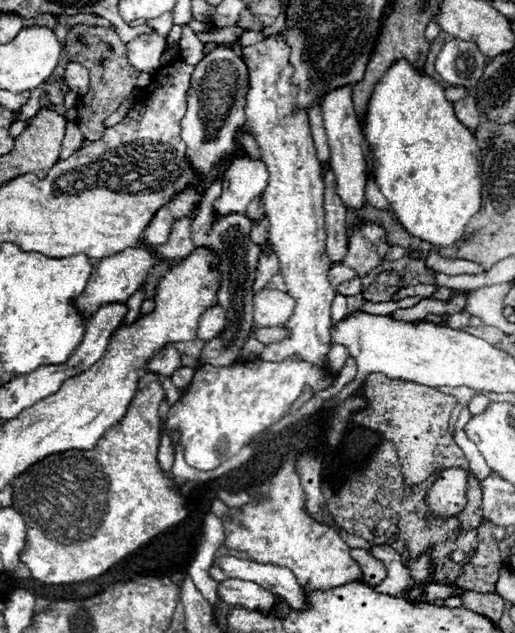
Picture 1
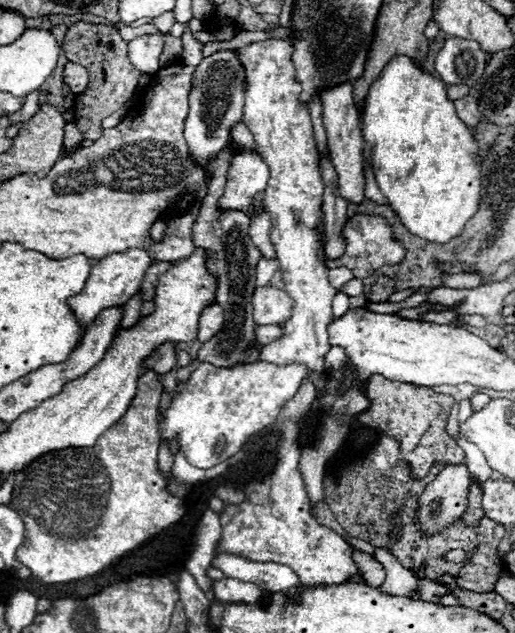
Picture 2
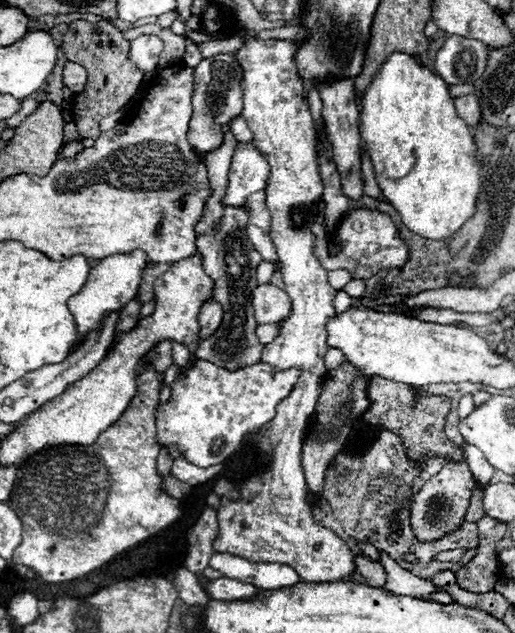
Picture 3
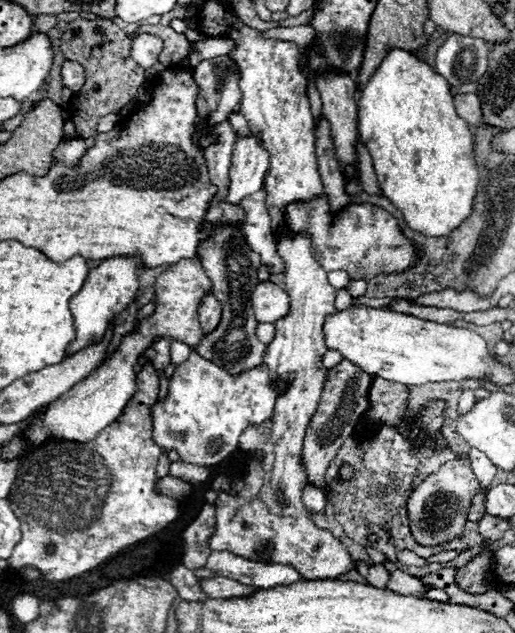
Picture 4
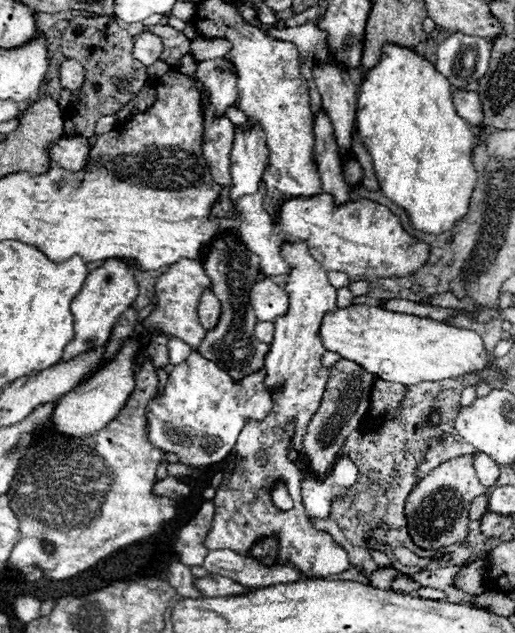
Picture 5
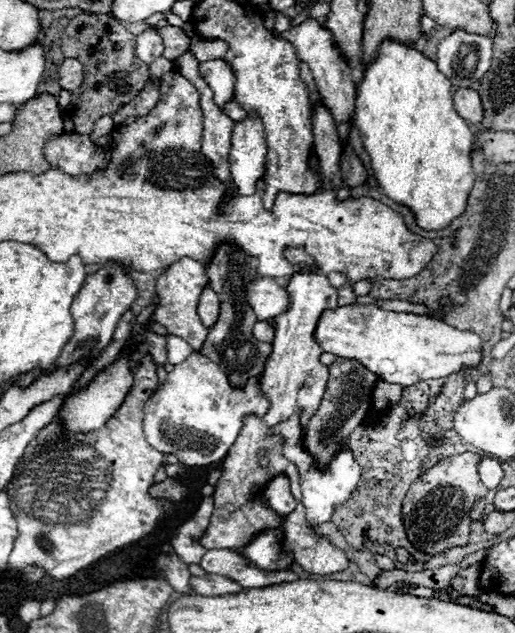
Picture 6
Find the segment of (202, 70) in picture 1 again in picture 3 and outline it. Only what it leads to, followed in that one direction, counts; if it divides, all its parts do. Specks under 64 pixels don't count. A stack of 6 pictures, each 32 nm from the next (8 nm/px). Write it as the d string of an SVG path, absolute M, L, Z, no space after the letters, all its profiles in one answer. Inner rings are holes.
M218 54L202 60L194 68L194 82L194 116L190 120L188 140L200 154L206 154L208 150L214 150L218 144L222 144L220 126L230 124L230 120L242 112L242 68L232 54Z

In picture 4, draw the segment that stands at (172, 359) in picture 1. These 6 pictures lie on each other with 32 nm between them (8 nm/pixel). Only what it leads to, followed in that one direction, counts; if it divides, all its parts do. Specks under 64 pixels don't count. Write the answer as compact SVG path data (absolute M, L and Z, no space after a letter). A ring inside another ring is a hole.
M156 338L152 346L142 354L144 362L152 362L156 370L164 370L170 364L170 340L168 338Z

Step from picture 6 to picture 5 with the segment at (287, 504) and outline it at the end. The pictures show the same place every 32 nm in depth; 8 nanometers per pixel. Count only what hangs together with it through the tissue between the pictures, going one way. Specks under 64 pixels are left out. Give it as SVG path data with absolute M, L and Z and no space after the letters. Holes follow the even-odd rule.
M276 482L274 488L272 488L272 492L270 492L270 496L272 496L274 506L276 506L278 510L282 510L282 512L286 512L286 510L290 510L290 508L294 506L294 502L292 502L292 498L290 498L284 482Z

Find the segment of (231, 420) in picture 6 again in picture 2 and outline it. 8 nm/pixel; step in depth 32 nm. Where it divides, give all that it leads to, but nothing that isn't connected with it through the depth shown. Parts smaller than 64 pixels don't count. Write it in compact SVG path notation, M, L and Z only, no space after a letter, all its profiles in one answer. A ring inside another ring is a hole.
M262 360L250 366L236 366L234 370L196 362L190 378L176 386L174 400L160 414L160 440L176 440L192 466L212 468L234 456L250 436L276 420L280 406L294 396L306 372L298 364L274 366Z

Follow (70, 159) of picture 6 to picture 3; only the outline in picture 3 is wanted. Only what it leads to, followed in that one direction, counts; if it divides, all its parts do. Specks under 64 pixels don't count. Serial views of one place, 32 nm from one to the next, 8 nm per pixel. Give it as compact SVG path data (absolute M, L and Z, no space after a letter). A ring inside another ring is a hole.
M82 140L72 142L72 144L62 144L62 148L58 150L58 160L70 160L70 158L78 156L82 150L84 150Z

